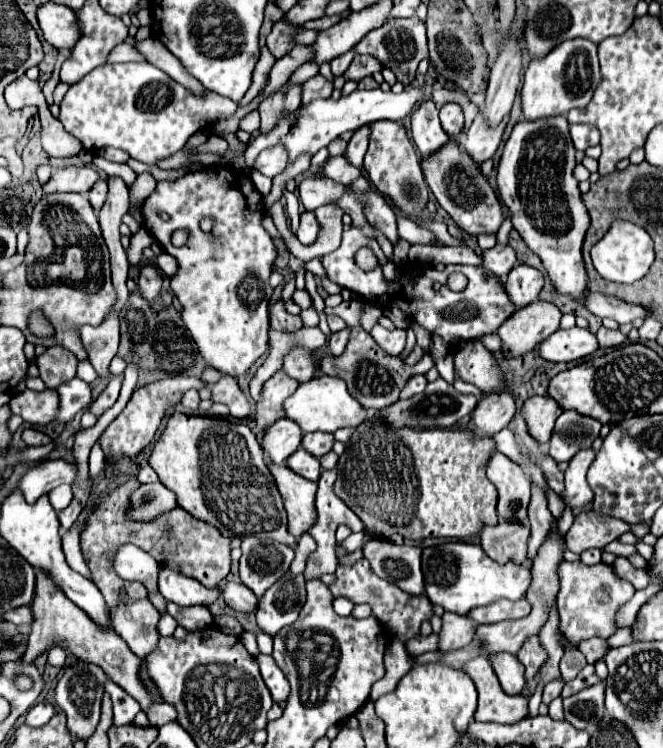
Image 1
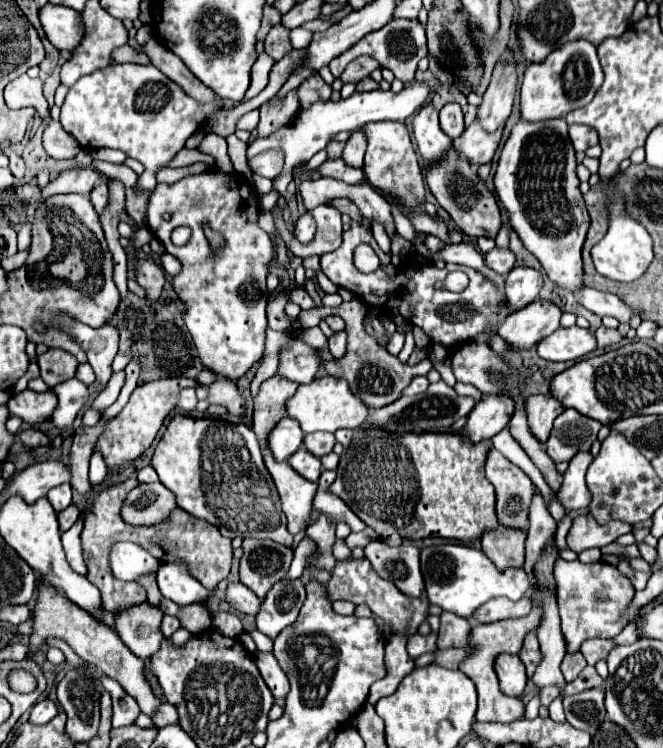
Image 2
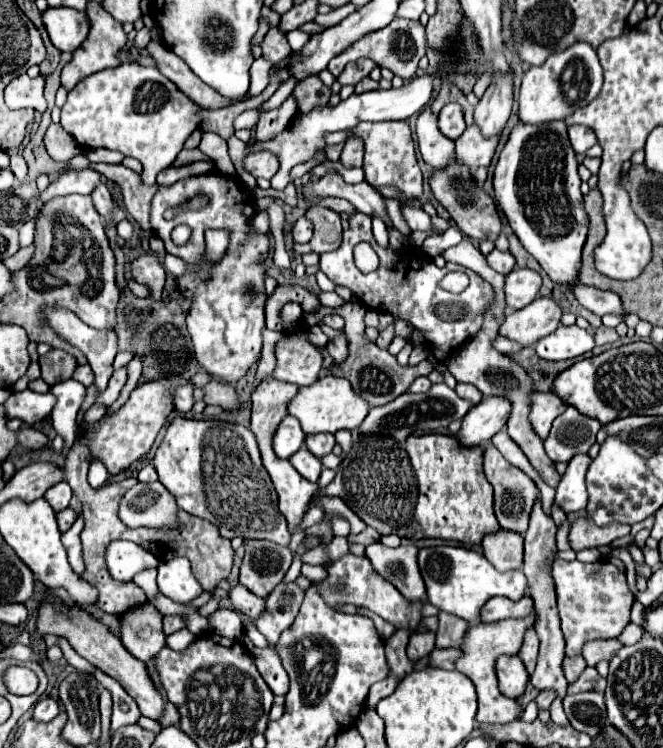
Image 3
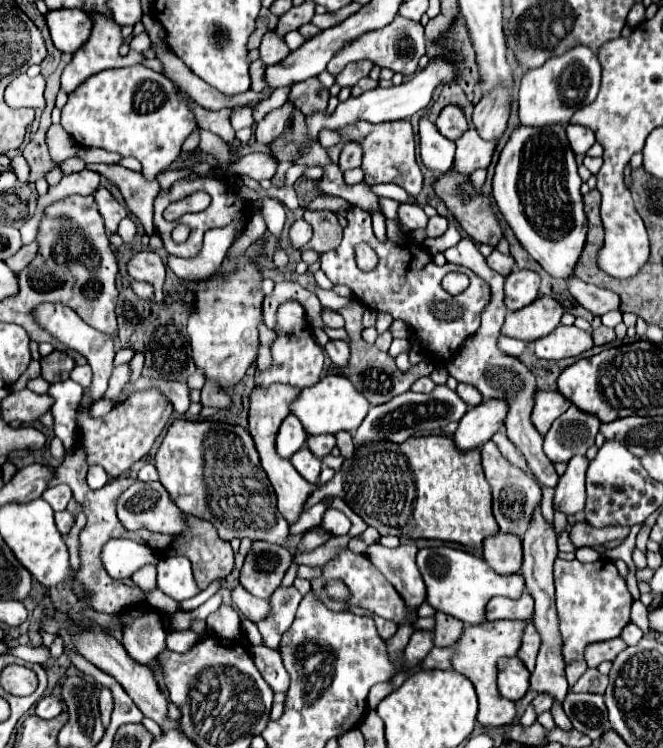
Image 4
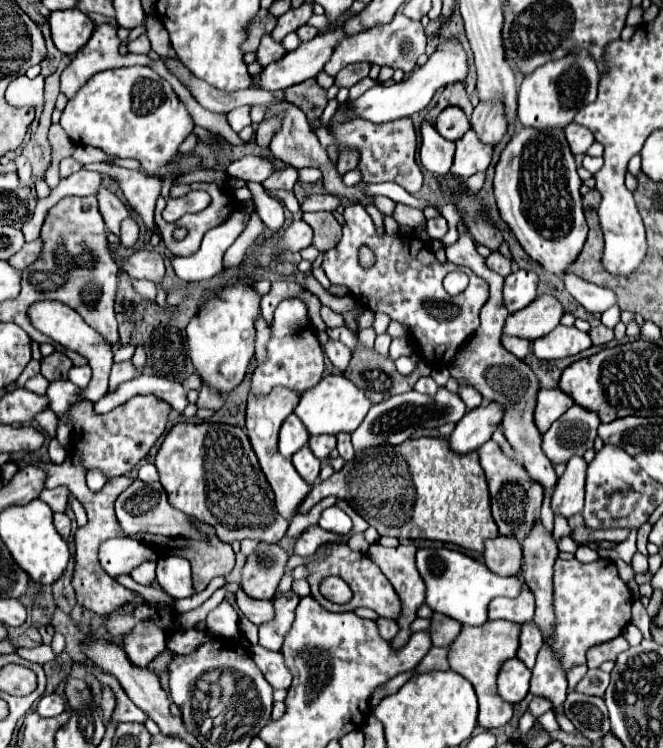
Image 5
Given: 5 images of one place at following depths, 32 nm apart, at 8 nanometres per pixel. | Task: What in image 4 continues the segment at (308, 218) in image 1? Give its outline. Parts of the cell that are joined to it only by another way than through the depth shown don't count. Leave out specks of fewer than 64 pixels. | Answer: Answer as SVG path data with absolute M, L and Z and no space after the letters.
M296 220L288 230L288 242L294 250L300 250L302 246L306 246L310 238L312 238L312 226L306 220Z

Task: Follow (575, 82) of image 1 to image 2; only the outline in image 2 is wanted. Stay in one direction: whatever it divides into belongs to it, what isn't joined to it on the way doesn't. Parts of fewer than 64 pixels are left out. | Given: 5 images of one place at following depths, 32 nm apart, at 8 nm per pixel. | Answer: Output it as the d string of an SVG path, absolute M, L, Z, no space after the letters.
M574 40L554 50L542 64L530 64L524 72L520 88L520 116L526 122L544 122L564 118L576 108L586 106L602 84L602 68L596 56L596 46L588 40Z

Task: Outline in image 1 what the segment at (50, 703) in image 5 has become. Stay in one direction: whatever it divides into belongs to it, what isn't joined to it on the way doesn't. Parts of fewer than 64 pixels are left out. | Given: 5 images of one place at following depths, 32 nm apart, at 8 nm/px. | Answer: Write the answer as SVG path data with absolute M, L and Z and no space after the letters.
M40 702L40 704L36 704L36 706L28 712L26 724L28 724L28 726L44 726L54 714L56 714L56 710L54 710L54 706L52 706L50 702Z

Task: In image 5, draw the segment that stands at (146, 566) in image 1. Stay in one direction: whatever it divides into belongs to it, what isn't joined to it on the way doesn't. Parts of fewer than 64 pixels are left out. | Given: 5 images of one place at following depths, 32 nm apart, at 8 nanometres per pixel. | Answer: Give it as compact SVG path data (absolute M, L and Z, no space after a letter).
M108 538L104 540L104 544L100 544L98 552L98 560L110 576L128 574L148 558L156 560L158 554L150 546L140 544L134 538Z

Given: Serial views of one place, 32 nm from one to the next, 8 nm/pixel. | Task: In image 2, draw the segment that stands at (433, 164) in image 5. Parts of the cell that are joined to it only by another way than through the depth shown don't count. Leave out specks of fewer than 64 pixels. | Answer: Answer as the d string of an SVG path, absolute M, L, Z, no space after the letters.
M424 104L414 116L414 136L426 164L440 164L452 148L452 140L438 126L438 112L432 104Z

